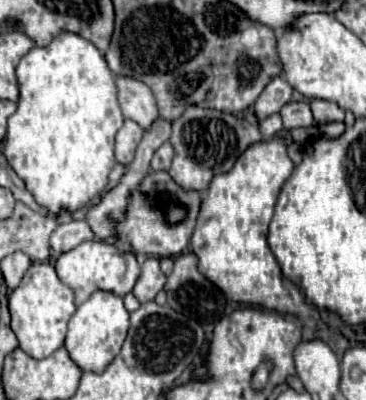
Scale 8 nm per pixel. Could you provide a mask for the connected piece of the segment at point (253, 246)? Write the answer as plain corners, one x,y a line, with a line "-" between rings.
281,139
253,143
253,147
237,159
233,171
215,175
209,189
203,193
191,249
199,259
199,271
231,301
295,315
303,327
303,341
313,341
321,331
327,331
327,323
321,319
321,311
305,299
303,291
281,273
277,259
267,245
267,227
281,185
291,171
293,163
287,157

